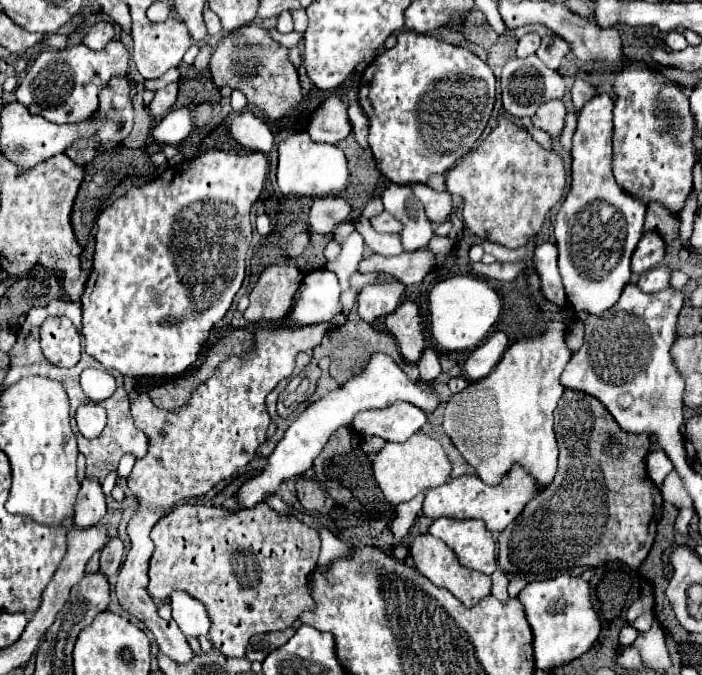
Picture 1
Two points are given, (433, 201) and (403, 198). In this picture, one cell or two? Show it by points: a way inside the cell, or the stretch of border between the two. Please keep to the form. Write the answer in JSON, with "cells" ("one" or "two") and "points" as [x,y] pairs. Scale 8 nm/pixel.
{"cells":"two","points":[[414,186],[412,188],[413,193],[424,205],[430,222],[435,225]]}

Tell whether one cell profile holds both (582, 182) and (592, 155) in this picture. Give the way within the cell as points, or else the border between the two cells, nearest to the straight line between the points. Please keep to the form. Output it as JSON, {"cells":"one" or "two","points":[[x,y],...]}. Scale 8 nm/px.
{"cells":"one","points":[[583,169]]}

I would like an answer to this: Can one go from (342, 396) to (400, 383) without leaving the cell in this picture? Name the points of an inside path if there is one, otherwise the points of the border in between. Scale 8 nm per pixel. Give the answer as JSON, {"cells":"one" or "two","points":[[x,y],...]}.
{"cells":"one","points":[[371,388]]}

